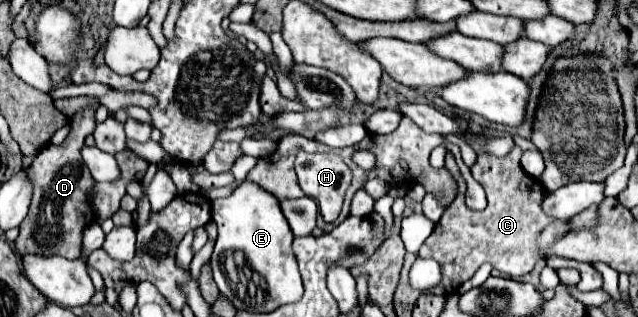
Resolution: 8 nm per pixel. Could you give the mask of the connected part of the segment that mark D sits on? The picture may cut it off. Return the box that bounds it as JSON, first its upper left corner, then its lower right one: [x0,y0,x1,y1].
[16,108,96,258]

